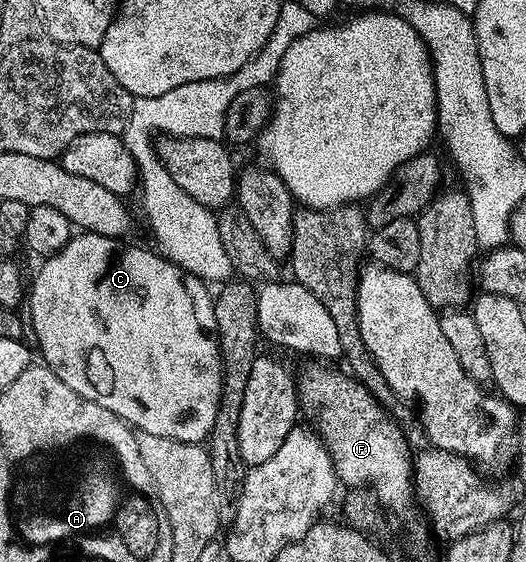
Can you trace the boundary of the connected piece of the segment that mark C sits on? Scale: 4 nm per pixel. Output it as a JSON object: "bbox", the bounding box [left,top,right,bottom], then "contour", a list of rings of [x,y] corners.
{"bbox":[27,231,221,445],"contour":[[[81,231],[70,237],[59,252],[52,253],[40,262],[42,265],[38,267],[33,281],[31,277],[31,292],[27,297],[29,317],[33,320],[33,333],[37,336],[38,347],[41,348],[40,360],[48,365],[52,373],[59,375],[59,379],[63,379],[63,383],[67,383],[71,391],[83,395],[83,399],[91,399],[91,403],[99,403],[99,407],[107,407],[107,411],[111,411],[137,433],[161,435],[167,439],[175,439],[179,443],[192,445],[204,442],[215,423],[215,411],[219,409],[221,398],[221,348],[217,345],[214,298],[205,297],[201,305],[196,305],[193,302],[192,291],[185,286],[186,274],[179,266],[152,248],[140,249],[137,245],[125,244],[129,243],[116,237],[104,237],[98,233]]]}

